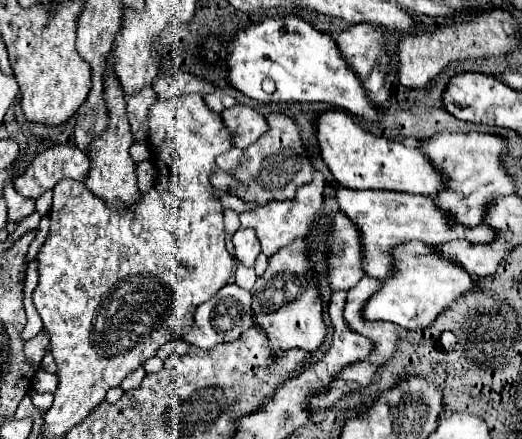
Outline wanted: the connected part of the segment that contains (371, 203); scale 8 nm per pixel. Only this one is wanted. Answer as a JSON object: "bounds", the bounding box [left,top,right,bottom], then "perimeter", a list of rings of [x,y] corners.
{"bounds":[335,187,495,279],"perimeter":[[[339,187],[335,191],[339,209],[357,225],[363,255],[365,255],[365,275],[375,279],[387,279],[393,275],[391,249],[399,243],[419,239],[423,243],[447,243],[453,239],[465,239],[469,243],[489,243],[495,237],[495,231],[487,225],[465,227],[455,221],[443,221],[443,213],[435,207],[433,197],[409,195],[395,191],[353,191]]]}

